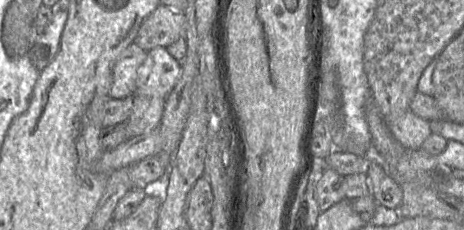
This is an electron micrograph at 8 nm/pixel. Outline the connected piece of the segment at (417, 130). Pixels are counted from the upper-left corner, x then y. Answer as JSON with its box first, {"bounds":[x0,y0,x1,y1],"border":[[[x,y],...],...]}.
{"bounds":[389,110,431,150],"border":[[[409,110],[389,128],[405,150],[418,150],[431,134],[429,121],[418,117]]]}

